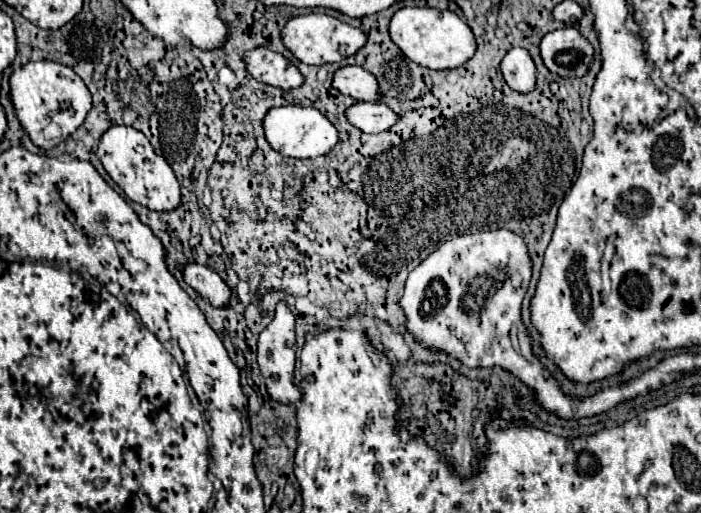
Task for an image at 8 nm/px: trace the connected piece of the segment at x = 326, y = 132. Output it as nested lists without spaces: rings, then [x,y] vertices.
[[[284,105],[272,107],[264,117],[264,137],[268,143],[282,155],[294,159],[310,159],[326,155],[338,143],[336,127],[316,109],[316,107],[302,107],[302,105]]]

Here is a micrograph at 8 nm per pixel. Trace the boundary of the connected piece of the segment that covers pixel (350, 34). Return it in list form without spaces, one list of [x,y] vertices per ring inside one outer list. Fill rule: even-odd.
[[[308,13],[308,15],[292,17],[292,19],[284,25],[282,43],[284,43],[284,47],[286,47],[300,63],[306,63],[306,65],[324,65],[324,63],[342,61],[342,59],[354,55],[354,53],[366,43],[366,35],[364,35],[360,29],[350,27],[350,25],[338,21],[336,17],[320,15],[320,13]]]

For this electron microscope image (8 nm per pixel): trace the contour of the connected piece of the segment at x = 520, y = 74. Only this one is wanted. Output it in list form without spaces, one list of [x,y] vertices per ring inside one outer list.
[[[510,49],[500,63],[504,81],[518,93],[530,93],[536,85],[536,65],[526,49]]]

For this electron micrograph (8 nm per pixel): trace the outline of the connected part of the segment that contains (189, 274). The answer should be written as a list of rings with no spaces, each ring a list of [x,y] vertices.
[[[186,263],[182,267],[182,275],[192,289],[196,289],[204,299],[210,301],[210,305],[222,307],[228,303],[230,287],[210,267],[198,265],[198,263]]]

